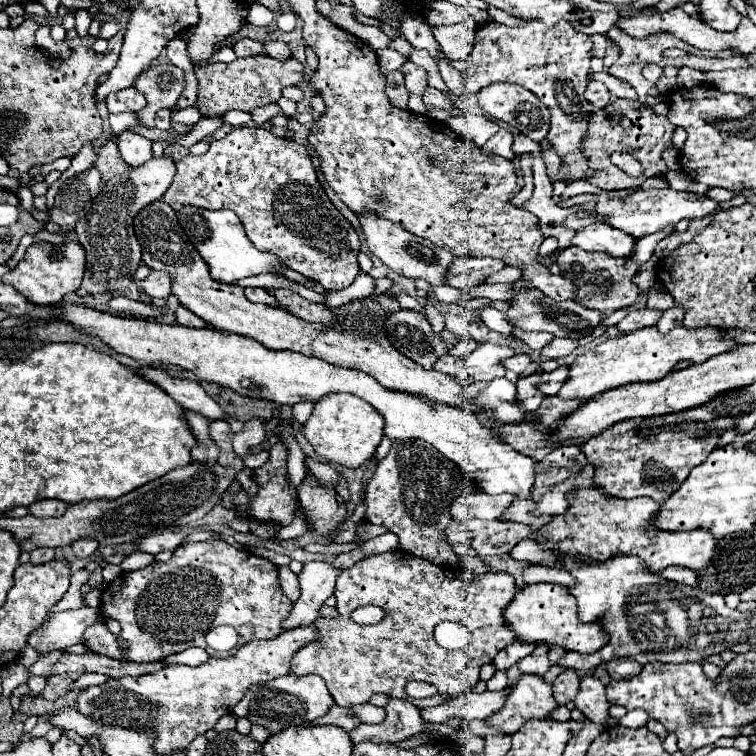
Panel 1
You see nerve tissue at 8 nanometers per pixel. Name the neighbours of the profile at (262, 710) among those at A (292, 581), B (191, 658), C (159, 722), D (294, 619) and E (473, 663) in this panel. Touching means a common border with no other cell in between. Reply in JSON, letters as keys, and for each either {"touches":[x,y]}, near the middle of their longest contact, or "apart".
{"A":"apart","B":"apart","C":{"touches":[258,682]},"D":"apart","E":{"touches":[321,678]}}

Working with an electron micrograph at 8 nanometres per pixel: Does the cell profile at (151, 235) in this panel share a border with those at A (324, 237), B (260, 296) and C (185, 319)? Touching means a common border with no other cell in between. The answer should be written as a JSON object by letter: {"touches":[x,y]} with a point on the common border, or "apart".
{"A":{"touches":[168,205]},"B":{"touches":[255,302]},"C":{"touches":[194,314]}}

